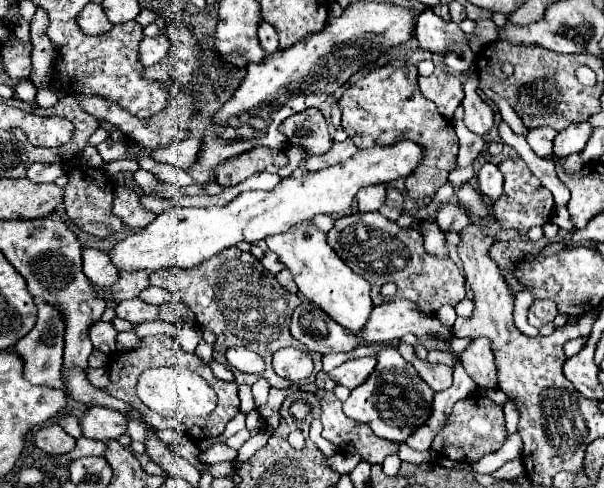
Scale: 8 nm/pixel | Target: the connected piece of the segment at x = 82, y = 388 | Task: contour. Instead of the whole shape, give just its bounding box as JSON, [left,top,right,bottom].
[66,372,140,416]

